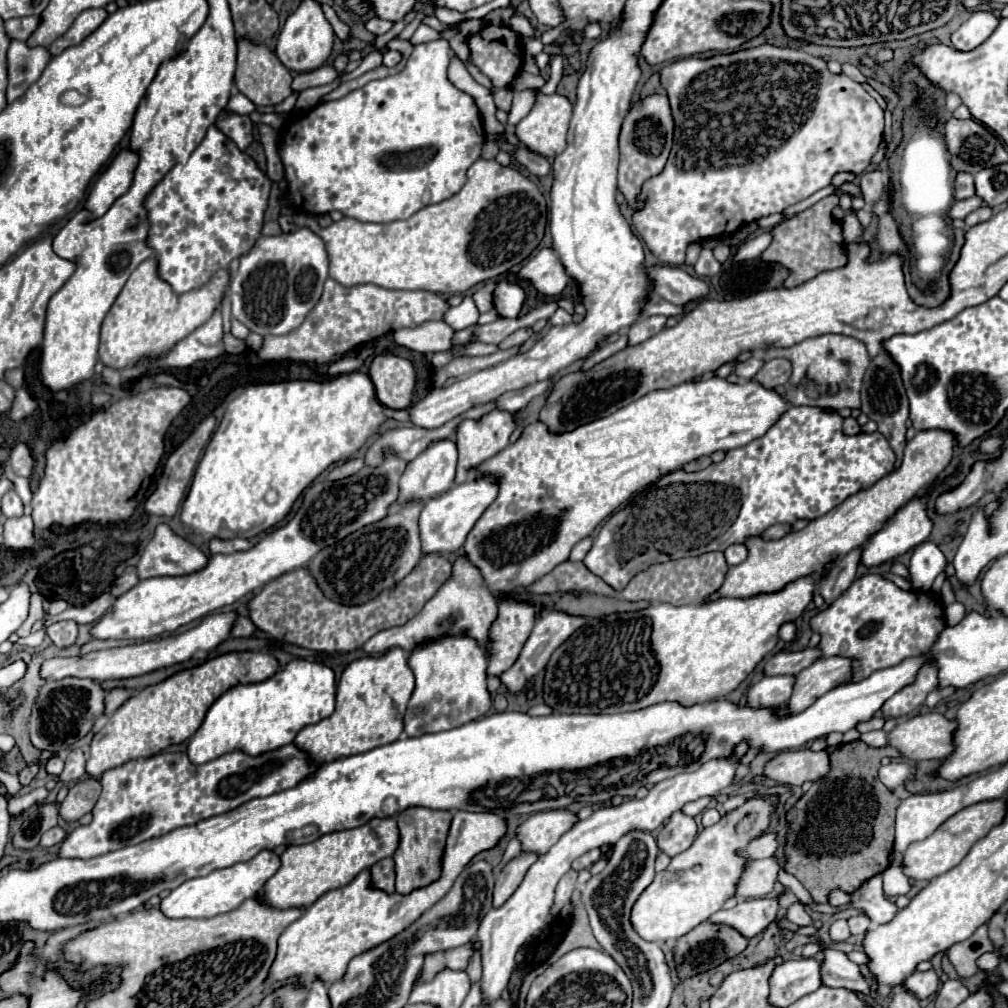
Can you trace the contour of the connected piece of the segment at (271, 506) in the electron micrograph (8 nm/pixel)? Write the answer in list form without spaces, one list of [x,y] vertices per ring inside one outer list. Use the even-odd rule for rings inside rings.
[[[353,371],[329,381],[279,381],[239,386],[227,406],[215,435],[197,465],[189,495],[181,507],[183,525],[191,527],[205,541],[213,537],[251,539],[279,523],[303,489],[331,463],[349,459],[387,421],[385,405],[375,395],[367,373]]]

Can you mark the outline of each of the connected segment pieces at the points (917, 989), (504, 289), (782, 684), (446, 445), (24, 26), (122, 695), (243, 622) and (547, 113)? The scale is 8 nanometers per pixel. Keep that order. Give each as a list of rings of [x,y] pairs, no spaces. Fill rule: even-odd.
[[[929,969],[925,973],[921,971],[913,971],[907,981],[905,981],[905,989],[915,995],[917,999],[925,999],[929,995],[933,995],[939,987],[939,977],[935,973],[935,969]]]
[[[507,281],[497,283],[493,291],[493,303],[501,317],[505,319],[519,317],[523,301],[525,301],[525,291],[517,283],[507,283]]]
[[[771,675],[763,677],[759,683],[751,685],[747,691],[747,705],[753,707],[773,707],[787,703],[795,687],[795,677],[793,675]]]
[[[443,439],[437,443],[431,443],[417,459],[413,459],[399,483],[399,499],[397,505],[405,503],[405,499],[415,499],[415,501],[423,501],[423,499],[431,499],[437,497],[441,493],[445,493],[447,489],[453,487],[453,477],[455,477],[455,467],[457,467],[457,443],[453,439]]]
[[[19,17],[13,21],[5,21],[5,31],[11,39],[27,41],[35,33],[39,23],[41,23],[41,17]]]
[[[111,689],[105,697],[105,717],[109,717],[125,699],[129,697],[129,691],[125,689]]]
[[[241,615],[235,619],[233,627],[231,627],[231,635],[233,637],[249,637],[255,631],[255,625],[249,621],[247,615]]]
[[[557,93],[539,95],[531,113],[517,123],[515,135],[519,141],[547,159],[559,155],[567,141],[567,127],[571,119],[571,103]]]

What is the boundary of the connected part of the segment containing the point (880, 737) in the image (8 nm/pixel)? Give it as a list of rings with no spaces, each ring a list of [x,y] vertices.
[[[871,731],[871,733],[863,733],[861,741],[865,741],[871,747],[885,747],[887,745],[887,733],[885,731]]]

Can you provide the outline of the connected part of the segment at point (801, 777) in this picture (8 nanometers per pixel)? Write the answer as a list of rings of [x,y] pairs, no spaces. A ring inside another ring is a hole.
[[[799,749],[799,751],[785,751],[775,755],[767,767],[765,775],[777,783],[789,783],[789,785],[803,785],[805,781],[819,781],[823,779],[831,769],[829,751],[811,751],[811,749]]]

